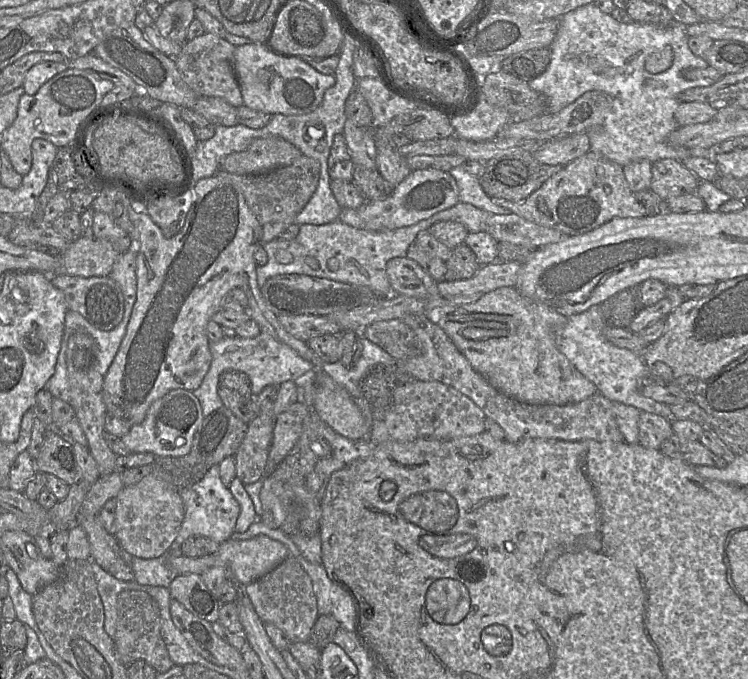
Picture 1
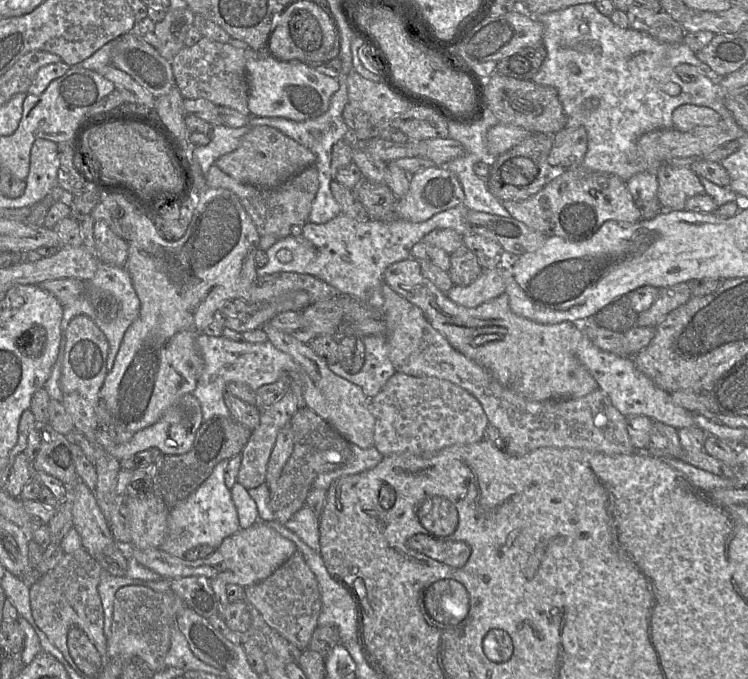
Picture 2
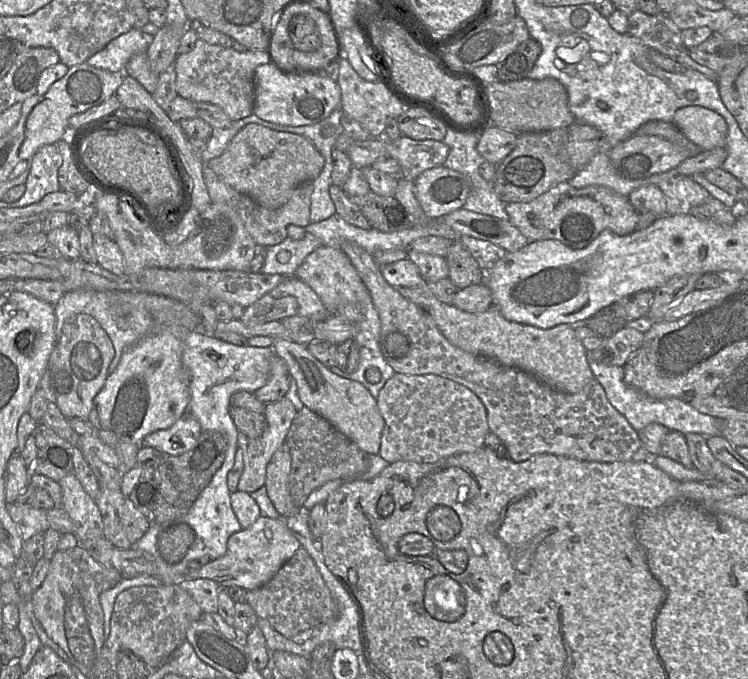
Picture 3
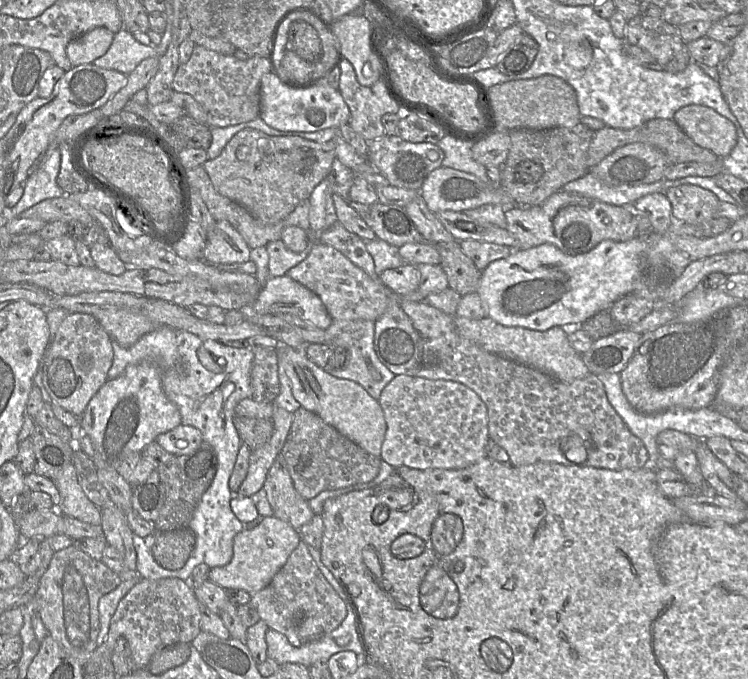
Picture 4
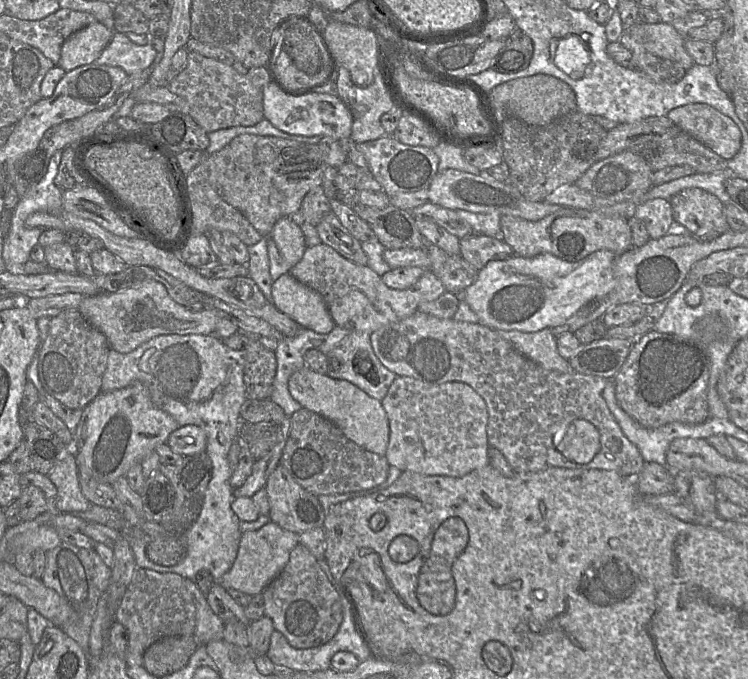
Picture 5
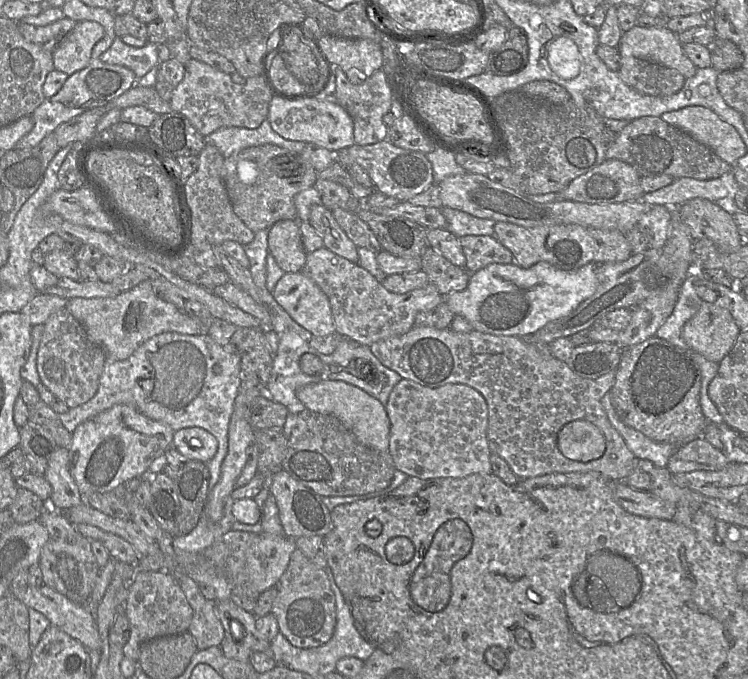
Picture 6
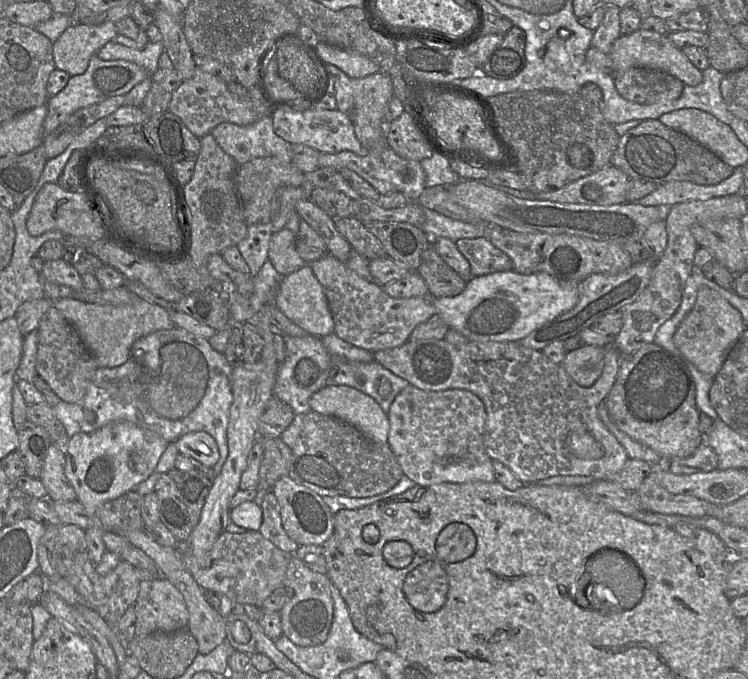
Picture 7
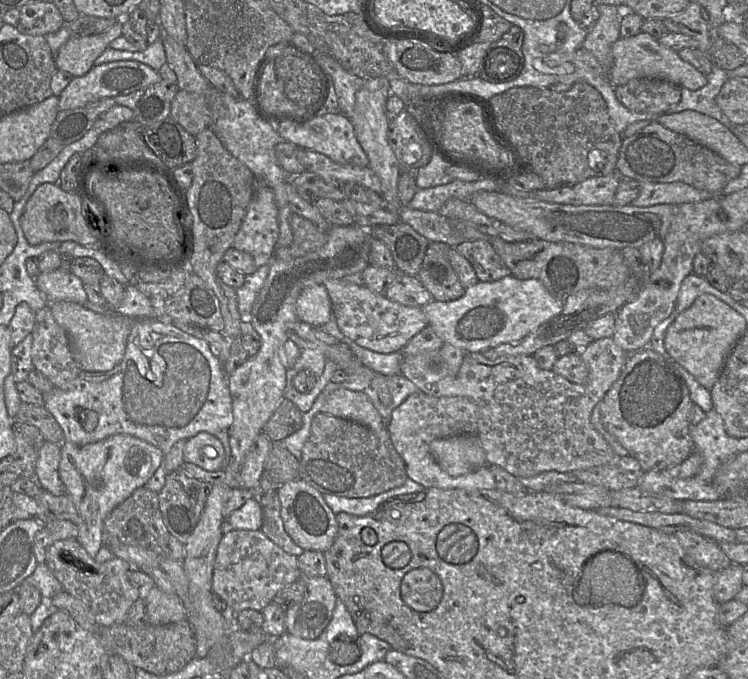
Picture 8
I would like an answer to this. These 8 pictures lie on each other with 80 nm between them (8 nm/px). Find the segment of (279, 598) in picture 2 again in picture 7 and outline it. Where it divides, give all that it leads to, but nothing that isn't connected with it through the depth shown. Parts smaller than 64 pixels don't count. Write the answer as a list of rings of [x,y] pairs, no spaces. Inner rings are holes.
[[[294,555],[286,571],[284,587],[292,589],[293,596],[279,611],[282,633],[298,646],[322,644],[333,621],[333,599],[328,575],[314,572]]]

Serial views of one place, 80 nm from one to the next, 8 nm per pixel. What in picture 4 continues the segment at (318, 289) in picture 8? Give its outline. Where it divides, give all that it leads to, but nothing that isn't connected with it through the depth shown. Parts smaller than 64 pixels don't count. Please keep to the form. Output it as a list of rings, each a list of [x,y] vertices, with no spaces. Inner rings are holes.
[[[287,275],[270,277],[251,309],[258,314],[292,314],[323,330],[332,323],[319,296]]]

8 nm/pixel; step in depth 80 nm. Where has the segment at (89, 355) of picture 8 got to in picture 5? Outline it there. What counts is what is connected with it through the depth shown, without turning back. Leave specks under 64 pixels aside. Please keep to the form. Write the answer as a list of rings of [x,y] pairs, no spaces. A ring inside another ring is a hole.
[[[152,279],[115,293],[101,292],[84,297],[78,311],[106,336],[110,348],[120,353],[129,353],[158,335],[212,335],[219,320],[211,309],[189,311],[169,297],[163,284]]]

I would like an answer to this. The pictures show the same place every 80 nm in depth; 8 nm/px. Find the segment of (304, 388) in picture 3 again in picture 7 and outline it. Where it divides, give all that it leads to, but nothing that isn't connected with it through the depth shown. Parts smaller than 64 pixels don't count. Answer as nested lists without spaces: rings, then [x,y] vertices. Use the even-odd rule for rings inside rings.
[[[326,385],[311,395],[309,406],[312,411],[337,417],[353,425],[375,443],[388,443],[390,424],[387,415],[373,398],[353,387]]]

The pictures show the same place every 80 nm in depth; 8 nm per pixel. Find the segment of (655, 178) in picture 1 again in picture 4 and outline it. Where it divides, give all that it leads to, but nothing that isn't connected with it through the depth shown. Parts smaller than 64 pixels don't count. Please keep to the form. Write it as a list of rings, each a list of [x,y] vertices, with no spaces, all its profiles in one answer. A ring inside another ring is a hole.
[[[682,184],[668,188],[664,194],[671,203],[675,223],[703,225],[716,218],[720,200],[708,189]]]

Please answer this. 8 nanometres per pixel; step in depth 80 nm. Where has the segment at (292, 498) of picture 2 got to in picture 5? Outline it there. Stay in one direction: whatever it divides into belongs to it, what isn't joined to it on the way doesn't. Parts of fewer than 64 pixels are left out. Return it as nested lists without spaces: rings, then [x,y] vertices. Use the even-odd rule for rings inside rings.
[[[302,407],[290,416],[290,421],[290,432],[282,452],[280,463],[306,491],[316,496],[344,494],[370,489],[386,481],[390,465],[385,456],[378,455],[358,446],[349,440],[330,420]]]

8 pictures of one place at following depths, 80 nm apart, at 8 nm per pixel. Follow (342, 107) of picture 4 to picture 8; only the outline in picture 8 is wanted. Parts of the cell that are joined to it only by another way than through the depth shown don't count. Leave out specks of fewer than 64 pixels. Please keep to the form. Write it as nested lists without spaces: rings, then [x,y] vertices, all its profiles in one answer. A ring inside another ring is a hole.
[[[343,113],[315,116],[303,123],[282,121],[275,124],[278,134],[299,148],[306,148],[326,155],[339,164],[359,167],[369,166],[369,160],[358,142],[351,121]]]

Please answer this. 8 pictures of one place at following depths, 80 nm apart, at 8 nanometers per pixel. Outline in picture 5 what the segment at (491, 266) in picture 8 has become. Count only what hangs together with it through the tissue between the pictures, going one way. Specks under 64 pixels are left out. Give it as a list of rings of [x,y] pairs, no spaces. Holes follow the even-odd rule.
[[[471,234],[460,239],[460,255],[476,270],[481,270],[490,260],[509,259],[513,250],[503,240]]]

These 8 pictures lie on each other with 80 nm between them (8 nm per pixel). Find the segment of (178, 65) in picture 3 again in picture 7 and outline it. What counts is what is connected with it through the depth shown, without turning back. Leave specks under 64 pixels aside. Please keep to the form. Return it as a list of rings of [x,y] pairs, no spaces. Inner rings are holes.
[[[198,67],[193,76],[184,80],[173,92],[169,111],[179,117],[185,126],[199,138],[211,133],[212,129],[223,122],[246,126],[272,114],[267,102],[254,86],[247,88],[245,95],[233,94],[229,91],[226,82]]]

